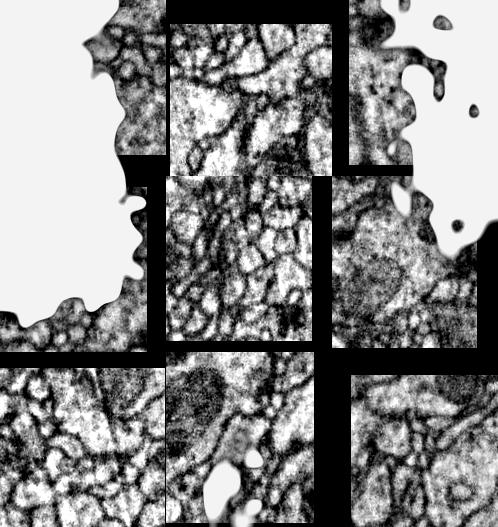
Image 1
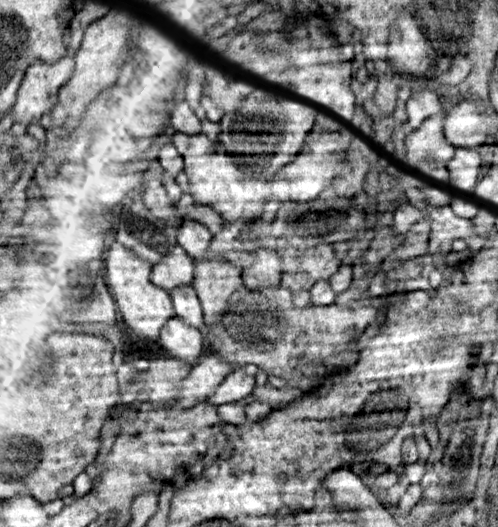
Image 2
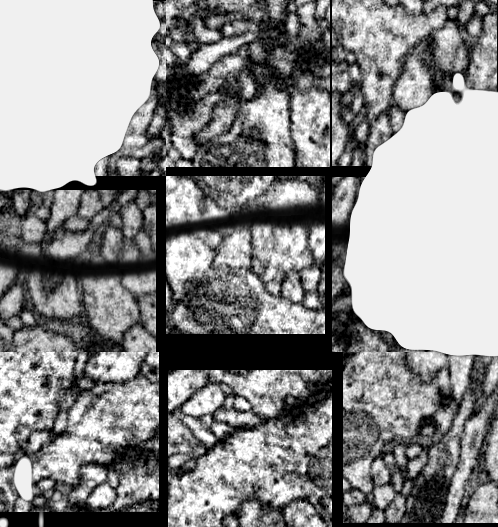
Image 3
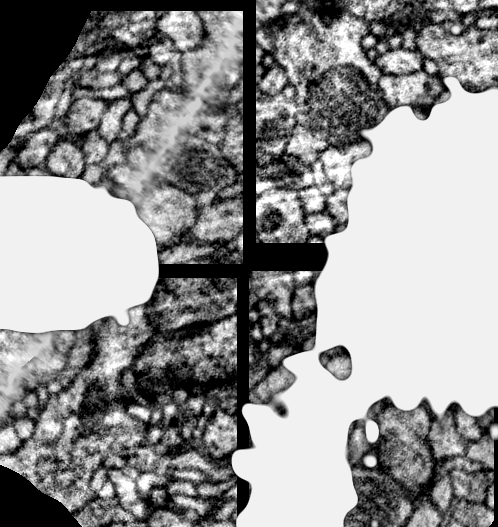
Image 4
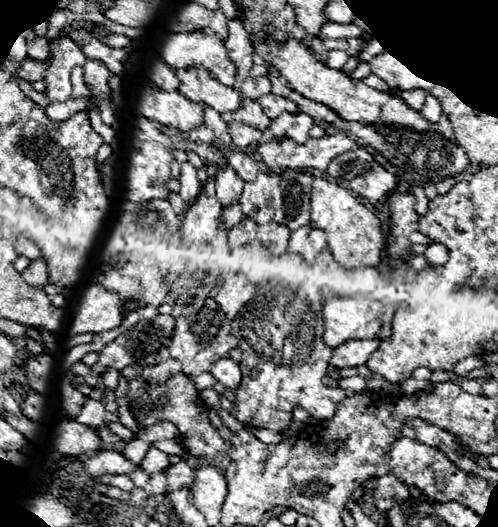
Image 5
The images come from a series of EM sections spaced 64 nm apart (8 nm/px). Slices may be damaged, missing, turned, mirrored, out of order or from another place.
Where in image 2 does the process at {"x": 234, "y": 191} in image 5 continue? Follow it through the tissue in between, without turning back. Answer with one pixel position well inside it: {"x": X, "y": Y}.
{"x": 170, "y": 159}

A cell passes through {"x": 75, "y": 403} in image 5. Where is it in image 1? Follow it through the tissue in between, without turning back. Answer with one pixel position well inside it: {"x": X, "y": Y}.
{"x": 286, "y": 242}

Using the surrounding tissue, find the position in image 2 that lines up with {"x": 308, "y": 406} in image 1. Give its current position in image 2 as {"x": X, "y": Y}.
{"x": 109, "y": 41}

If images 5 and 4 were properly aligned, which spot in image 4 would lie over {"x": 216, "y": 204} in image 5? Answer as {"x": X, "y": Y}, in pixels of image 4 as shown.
{"x": 284, "y": 286}

